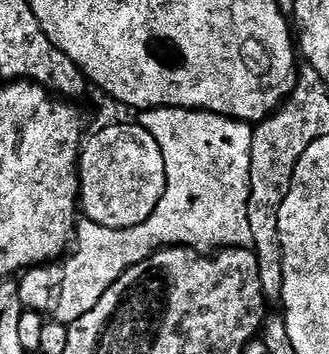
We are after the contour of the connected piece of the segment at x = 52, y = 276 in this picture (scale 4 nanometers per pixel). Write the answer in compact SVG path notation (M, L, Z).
M149 108L138 113L137 123L149 130L153 138L157 138L161 154L165 160L171 160L171 186L165 186L165 194L153 210L153 214L149 214L149 218L137 226L106 228L90 222L80 223L70 255L46 266L28 268L22 273L18 285L24 309L42 312L50 319L69 326L75 320L89 314L89 310L93 310L93 306L101 302L105 290L109 290L109 286L113 286L113 282L117 282L117 278L121 278L125 270L145 262L155 252L176 246L196 250L222 250L245 248L251 244L249 198L254 127L244 120L201 112L197 108Z

